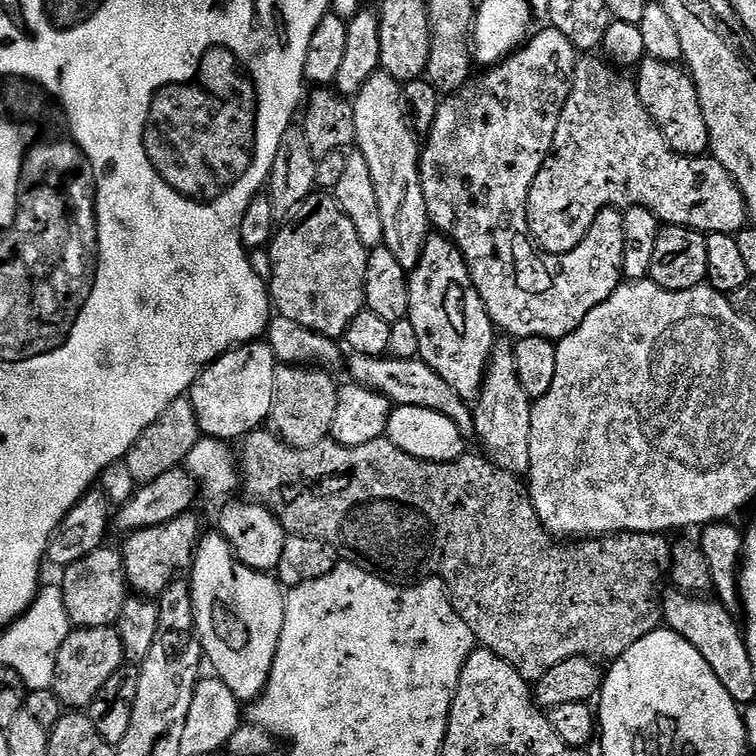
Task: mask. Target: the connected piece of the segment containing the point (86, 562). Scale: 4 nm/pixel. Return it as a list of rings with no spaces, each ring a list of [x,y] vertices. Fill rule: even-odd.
[[[105,546],[94,550],[94,554],[86,554],[86,558],[63,569],[62,576],[64,576],[62,587],[66,598],[66,614],[70,614],[76,628],[94,626],[111,628],[115,625],[122,614],[122,606],[130,595],[124,557],[117,549],[115,552],[111,546]]]

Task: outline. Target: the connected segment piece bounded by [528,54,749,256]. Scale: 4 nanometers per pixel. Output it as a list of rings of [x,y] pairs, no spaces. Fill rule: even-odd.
[[[588,54],[577,59],[570,98],[566,98],[566,106],[560,112],[552,151],[528,191],[528,230],[531,239],[545,253],[554,256],[573,252],[605,208],[645,208],[665,225],[692,228],[705,234],[740,232],[749,223],[748,207],[734,178],[718,161],[707,155],[680,156],[673,152],[662,130],[658,130],[650,118],[646,106],[642,106],[635,83],[623,75],[627,76],[599,55]]]

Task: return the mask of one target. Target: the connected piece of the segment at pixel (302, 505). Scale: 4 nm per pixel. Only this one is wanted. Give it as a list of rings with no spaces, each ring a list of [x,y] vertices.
[[[257,430],[243,437],[238,448],[238,472],[242,477],[243,491],[257,504],[265,504],[275,514],[278,522],[282,522],[284,531],[293,536],[309,536],[320,539],[337,549],[345,561],[356,564],[362,570],[374,574],[391,584],[419,584],[421,580],[437,579],[444,583],[448,596],[452,599],[454,610],[470,626],[476,635],[477,645],[488,648],[498,658],[502,658],[522,679],[535,682],[546,674],[546,670],[558,666],[558,662],[566,662],[566,658],[590,656],[600,662],[611,662],[620,656],[638,638],[646,638],[662,624],[662,589],[671,569],[671,548],[669,537],[659,532],[614,532],[610,536],[593,536],[580,538],[575,542],[561,542],[552,533],[544,529],[544,523],[532,505],[532,497],[527,487],[522,486],[521,477],[502,470],[483,455],[465,454],[450,462],[430,462],[422,458],[414,458],[406,454],[406,450],[398,450],[394,442],[386,438],[366,442],[366,446],[342,446],[329,438],[309,448],[291,448],[283,444],[268,430]]]

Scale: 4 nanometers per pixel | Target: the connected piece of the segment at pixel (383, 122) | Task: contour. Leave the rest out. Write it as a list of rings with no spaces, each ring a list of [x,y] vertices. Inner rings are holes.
[[[382,70],[375,72],[351,101],[351,106],[356,127],[355,147],[370,165],[374,194],[378,194],[378,210],[382,210],[383,247],[388,248],[406,270],[414,269],[429,238],[430,221],[420,177],[422,144],[416,141],[418,136],[410,123],[401,81]]]

